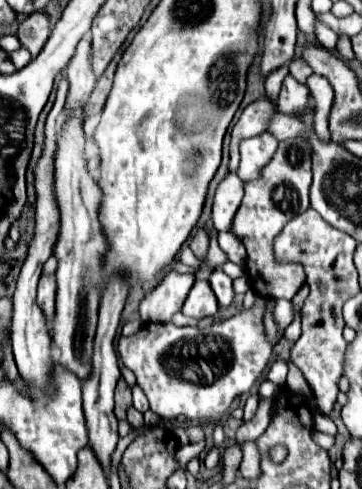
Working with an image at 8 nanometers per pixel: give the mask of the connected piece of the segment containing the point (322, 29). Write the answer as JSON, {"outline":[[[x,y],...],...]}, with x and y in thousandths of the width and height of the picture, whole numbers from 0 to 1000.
{"outline":[[[870,39],[870,76],[876,76],[876,84],[881,84],[892,96],[903,96],[909,104],[925,100],[931,72],[925,72],[892,43],[881,43],[881,39]]]}

